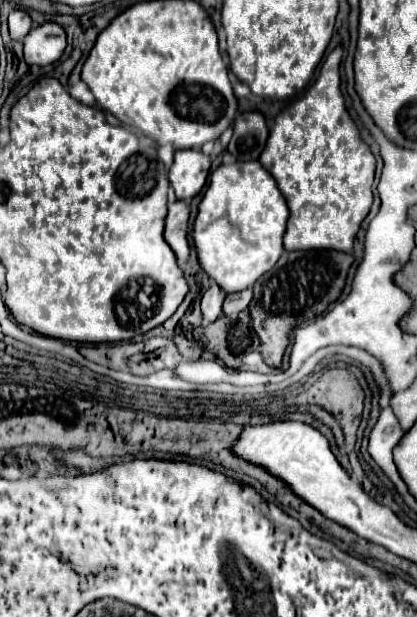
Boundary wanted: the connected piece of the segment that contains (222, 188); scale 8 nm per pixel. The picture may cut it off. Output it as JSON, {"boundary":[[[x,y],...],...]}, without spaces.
{"boundary":[[[236,161],[230,165],[220,165],[210,175],[210,183],[206,187],[202,203],[198,205],[198,217],[194,221],[194,243],[202,269],[226,293],[252,287],[280,259],[284,251],[282,237],[286,231],[288,217],[286,200],[278,189],[276,180],[266,169],[262,169],[260,161]]]}

